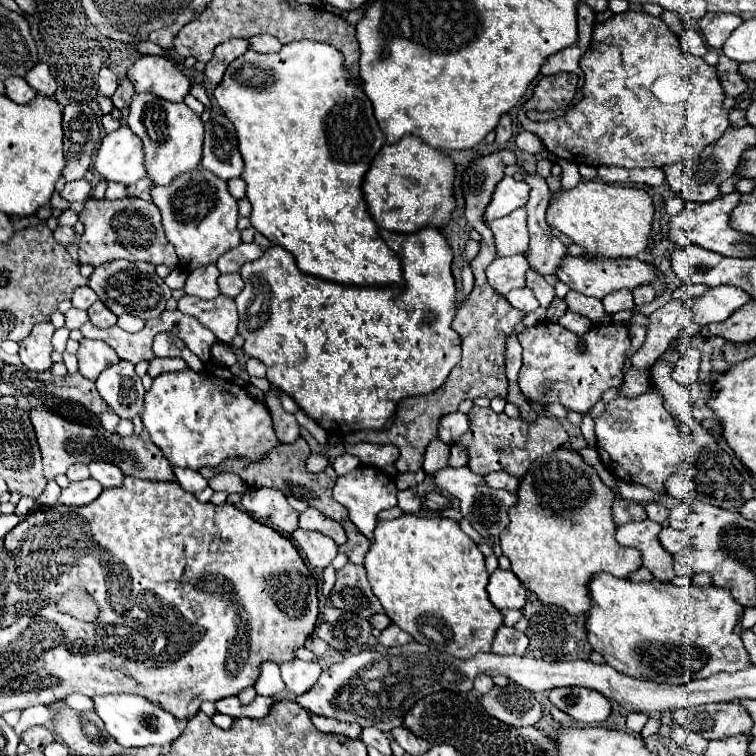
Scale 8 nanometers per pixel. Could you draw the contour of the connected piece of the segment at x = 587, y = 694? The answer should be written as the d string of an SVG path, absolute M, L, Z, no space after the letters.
M585 687L551 689L549 699L579 723L603 723L611 715L611 701L599 691Z

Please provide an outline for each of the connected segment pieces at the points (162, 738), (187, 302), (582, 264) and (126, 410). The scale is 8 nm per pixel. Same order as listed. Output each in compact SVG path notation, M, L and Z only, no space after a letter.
M97 695L93 697L95 713L103 719L105 729L109 735L121 743L123 747L149 747L159 745L163 749L169 749L171 743L181 735L181 723L167 713L165 709L153 705L151 701L139 697L139 695Z
M185 295L179 301L179 311L193 315L201 325L211 329L219 341L231 345L231 339L237 335L237 309L235 301L227 295L219 295L217 299L193 299L193 295Z
M567 255L561 263L561 267L557 269L557 277L563 283L567 283L573 291L603 299L605 295L621 291L621 289L633 291L635 287L649 285L655 281L657 273L655 273L653 265L649 265L641 259L589 259L589 257L585 259L585 257L569 257Z
M119 361L113 367L107 367L97 377L95 385L107 405L121 419L133 419L143 411L145 389L141 385L141 377L137 377L135 373L133 363Z

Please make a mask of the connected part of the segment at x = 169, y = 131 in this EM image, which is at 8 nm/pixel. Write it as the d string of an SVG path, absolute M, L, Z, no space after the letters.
M135 93L129 103L127 125L143 141L147 175L157 185L169 185L173 177L185 171L193 171L201 161L203 147L203 121L191 111L183 101L169 103L167 99L157 99L157 95Z

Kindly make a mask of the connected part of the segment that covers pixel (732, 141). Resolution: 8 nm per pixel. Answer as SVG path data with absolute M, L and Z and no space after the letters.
M745 125L745 127L729 127L723 133L723 137L717 139L715 143L707 145L701 151L701 155L689 157L689 159L681 159L681 161L677 161L673 165L665 165L663 171L665 171L667 183L685 201L701 201L701 203L713 201L713 199L719 197L719 185L737 171L737 165L741 161L741 155L747 149L753 149L753 147L755 147L755 127L751 127L751 125Z

